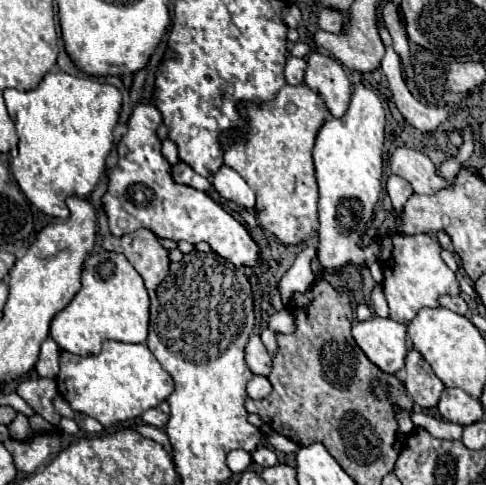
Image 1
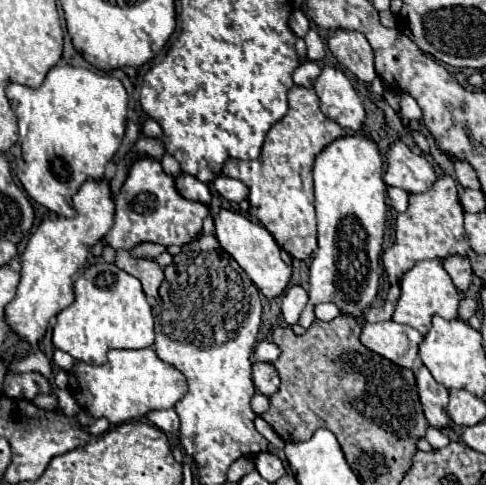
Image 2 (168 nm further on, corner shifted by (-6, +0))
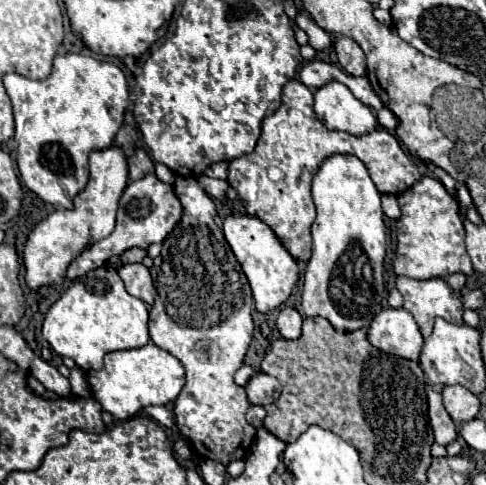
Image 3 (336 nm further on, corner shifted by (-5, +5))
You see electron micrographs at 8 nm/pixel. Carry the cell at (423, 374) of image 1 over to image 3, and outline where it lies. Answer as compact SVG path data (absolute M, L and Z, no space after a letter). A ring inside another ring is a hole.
M427 386L427 398L429 398L427 404L429 404L429 418L431 418L435 442L441 444L441 446L449 446L457 438L455 424L453 424L451 416L447 414L445 406L443 406L441 394L435 392L431 386Z

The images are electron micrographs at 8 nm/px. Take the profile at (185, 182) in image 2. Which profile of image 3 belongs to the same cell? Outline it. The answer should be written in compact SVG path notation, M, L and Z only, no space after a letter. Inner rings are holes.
M177 176L173 190L183 206L183 216L177 228L171 230L169 236L163 240L163 250L161 250L163 278L161 282L157 282L159 300L165 308L167 318L149 320L149 336L159 348L171 352L185 368L185 386L173 404L177 428L187 438L187 442L195 448L197 454L213 460L221 460L227 466L233 460L245 458L257 432L245 420L245 412L251 406L247 400L247 394L233 380L235 372L243 366L243 356L253 338L253 318L251 318L253 294L245 274L243 272L239 274L239 264L223 236L223 230L215 222L217 212L215 212L213 200L199 188L195 178Z

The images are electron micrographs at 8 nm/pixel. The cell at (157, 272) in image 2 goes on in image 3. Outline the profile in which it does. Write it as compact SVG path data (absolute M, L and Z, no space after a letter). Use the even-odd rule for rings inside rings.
M125 264L123 268L119 268L119 276L125 282L125 290L131 296L141 298L149 306L153 304L155 288L149 270L143 264Z

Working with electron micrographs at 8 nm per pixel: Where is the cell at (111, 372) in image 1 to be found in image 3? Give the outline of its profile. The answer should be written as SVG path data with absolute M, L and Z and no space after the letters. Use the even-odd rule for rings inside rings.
M149 342L147 346L133 350L109 352L105 356L103 370L89 372L87 380L95 400L103 406L103 410L115 420L127 420L149 404L173 404L185 384L185 370L175 356Z

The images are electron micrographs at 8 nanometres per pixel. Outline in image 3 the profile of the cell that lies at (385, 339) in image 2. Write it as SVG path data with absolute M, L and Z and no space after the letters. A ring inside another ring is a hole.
M383 308L373 318L367 334L369 334L369 342L375 348L407 360L419 360L423 336L409 310Z

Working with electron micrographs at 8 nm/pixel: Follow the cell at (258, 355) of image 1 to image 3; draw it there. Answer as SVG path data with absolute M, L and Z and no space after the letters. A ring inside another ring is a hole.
M257 372L253 374L253 378L247 382L245 386L245 392L247 392L247 398L251 404L255 406L267 406L267 404L273 404L277 398L279 398L279 382L269 376L269 374L263 374L263 372Z

